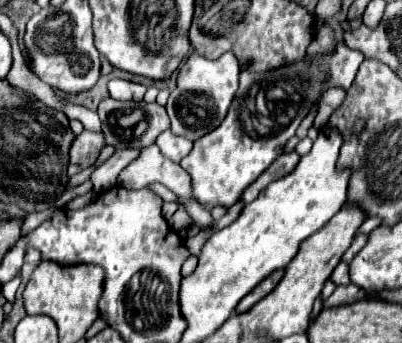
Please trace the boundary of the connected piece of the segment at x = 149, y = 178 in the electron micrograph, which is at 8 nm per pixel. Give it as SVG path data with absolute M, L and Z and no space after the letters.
M158 146L144 148L136 160L130 162L120 174L118 174L118 186L138 190L146 188L154 182L164 184L168 190L172 190L180 198L192 200L192 178L188 172L184 172L178 164L166 160Z

